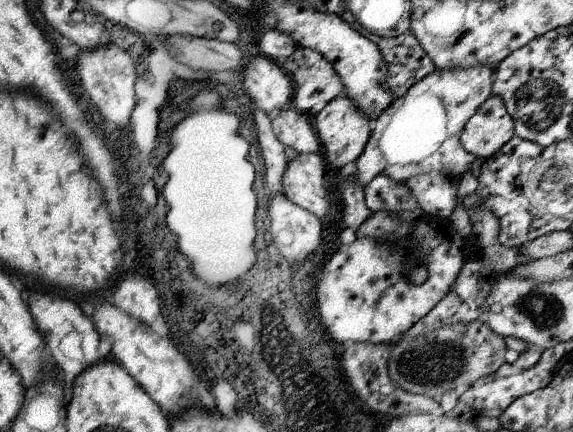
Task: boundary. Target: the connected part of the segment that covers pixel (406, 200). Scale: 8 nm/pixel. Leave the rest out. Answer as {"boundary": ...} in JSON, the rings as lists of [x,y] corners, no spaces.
{"boundary":[[[375,177],[367,187],[363,187],[365,205],[371,213],[401,213],[401,211],[413,211],[419,207],[417,199],[411,195],[411,189],[407,189],[401,183],[393,181],[391,177]]]}

